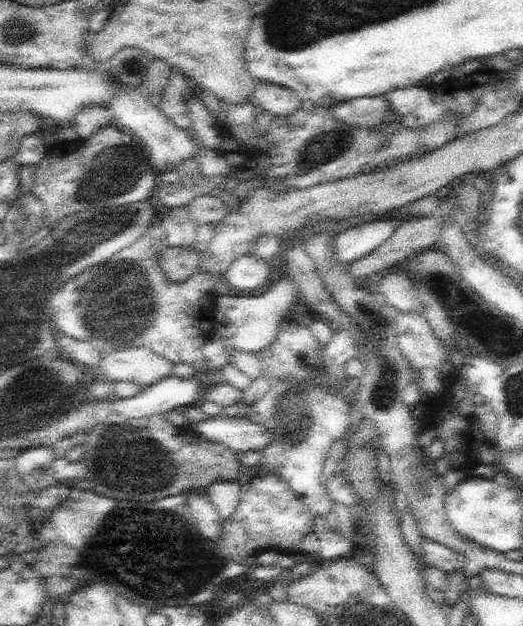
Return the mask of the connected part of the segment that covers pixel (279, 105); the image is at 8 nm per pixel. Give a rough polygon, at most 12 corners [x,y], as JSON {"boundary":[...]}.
{"boundary":[[256,82],[253,101],[275,116],[301,108],[296,91]]}

